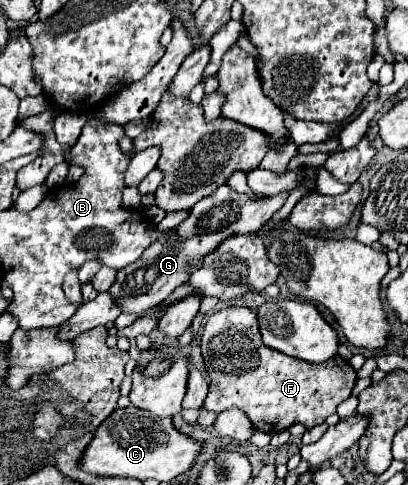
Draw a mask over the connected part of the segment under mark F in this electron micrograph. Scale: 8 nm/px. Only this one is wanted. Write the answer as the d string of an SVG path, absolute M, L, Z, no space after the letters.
M223 308L211 314L201 336L201 352L211 388L203 408L209 412L223 412L227 408L243 410L253 426L261 432L275 434L301 422L305 428L323 424L327 416L335 414L339 402L351 396L357 374L341 358L311 364L299 358L285 356L267 348L261 342L257 316L249 308Z

